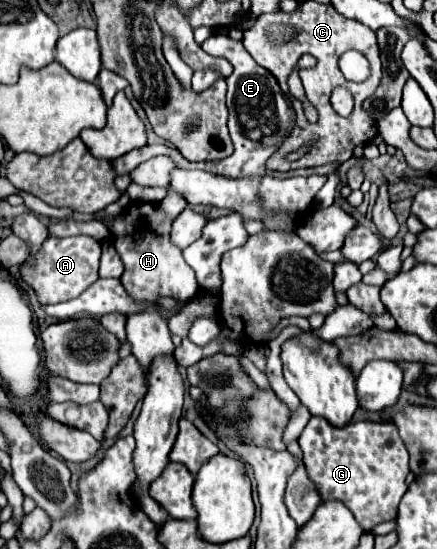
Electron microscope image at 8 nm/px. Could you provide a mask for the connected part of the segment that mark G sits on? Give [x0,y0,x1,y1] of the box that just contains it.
[299,417,409,533]

